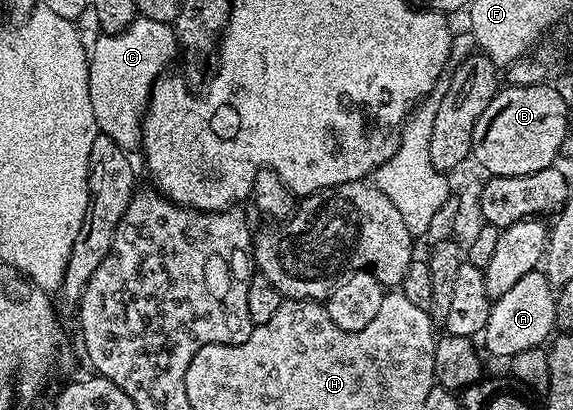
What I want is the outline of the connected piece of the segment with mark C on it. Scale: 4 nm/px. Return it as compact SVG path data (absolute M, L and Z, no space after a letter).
M141 16L135 17L134 22L124 30L124 32L116 34L102 34L98 36L98 40L94 46L91 45L89 53L89 100L92 101L92 112L96 117L97 126L99 131L109 136L110 139L115 140L120 144L122 150L127 152L136 152L141 149L142 144L142 120L145 118L146 106L150 102L151 90L158 79L167 71L166 67L179 53L180 47L178 45L178 37L174 31L173 25L168 22L152 20L151 18L144 18Z

